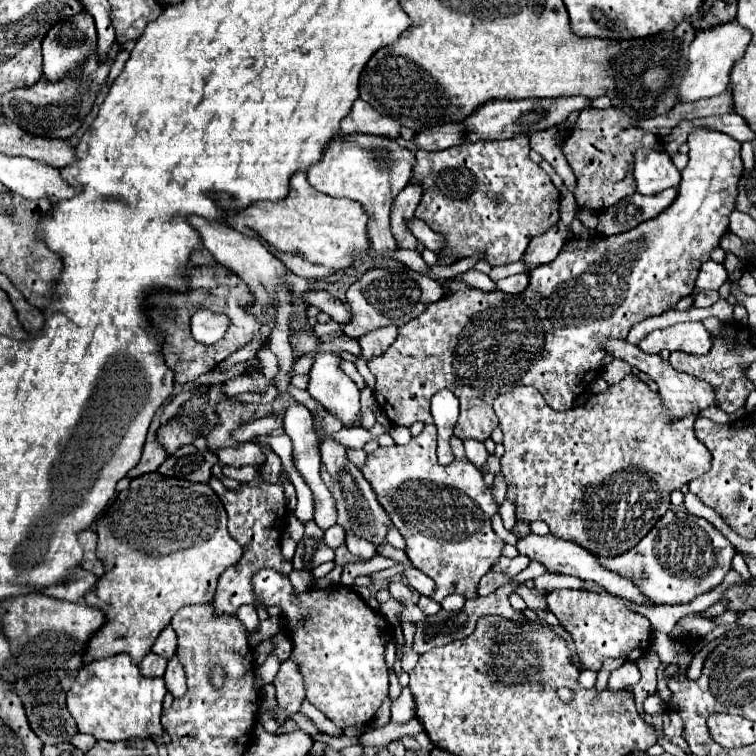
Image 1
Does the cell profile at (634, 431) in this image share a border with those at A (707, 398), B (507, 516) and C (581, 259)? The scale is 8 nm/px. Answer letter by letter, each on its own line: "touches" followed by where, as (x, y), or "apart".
A: touches (667, 409)
B: touches (515, 508)
C: touches (534, 389)

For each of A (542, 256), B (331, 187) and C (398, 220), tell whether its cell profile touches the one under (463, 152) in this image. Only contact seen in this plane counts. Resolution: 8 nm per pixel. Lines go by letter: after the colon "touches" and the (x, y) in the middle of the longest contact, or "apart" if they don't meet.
A: touches (536, 236)
B: touches (414, 164)
C: touches (421, 195)

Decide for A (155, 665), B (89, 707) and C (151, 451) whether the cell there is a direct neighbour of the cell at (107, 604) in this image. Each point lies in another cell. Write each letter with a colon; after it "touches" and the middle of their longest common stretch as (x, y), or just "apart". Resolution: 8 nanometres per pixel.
A: touches (144, 656)
B: touches (112, 656)
C: touches (143, 474)

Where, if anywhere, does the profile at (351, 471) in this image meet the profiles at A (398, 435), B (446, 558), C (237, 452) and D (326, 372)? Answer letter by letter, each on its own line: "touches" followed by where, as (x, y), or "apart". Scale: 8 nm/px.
A: apart
B: touches (375, 497)
C: apart
D: touches (332, 415)

